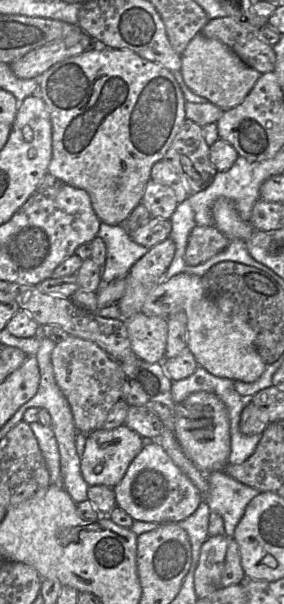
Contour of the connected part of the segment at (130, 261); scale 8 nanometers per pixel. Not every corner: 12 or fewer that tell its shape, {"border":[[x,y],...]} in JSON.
{"border":[[101,222],[102,284],[126,277],[149,250],[124,225]]}

